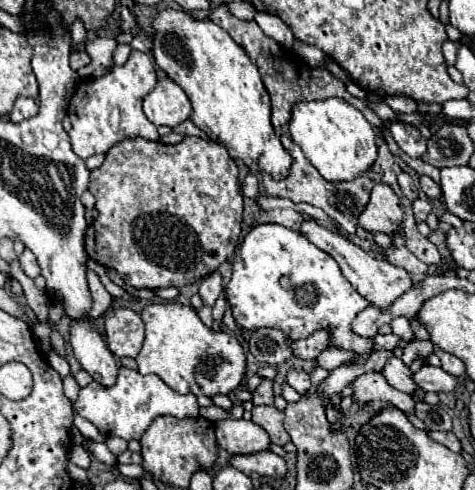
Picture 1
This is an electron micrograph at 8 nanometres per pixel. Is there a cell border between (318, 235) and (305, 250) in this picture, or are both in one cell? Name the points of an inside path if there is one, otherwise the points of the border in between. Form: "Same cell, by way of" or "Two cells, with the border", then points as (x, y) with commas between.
Two cells, with the border (301, 232), (313, 245), (319, 247), (321, 251), (328, 253), (328, 256), (333, 257), (337, 261), (343, 277), (367, 301)

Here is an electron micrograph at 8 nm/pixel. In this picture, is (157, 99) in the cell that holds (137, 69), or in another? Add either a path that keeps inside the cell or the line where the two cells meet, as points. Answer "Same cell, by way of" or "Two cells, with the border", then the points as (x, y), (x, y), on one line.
Two cells, with the border (158, 127), (147, 119), (142, 104), (144, 98), (156, 87), (160, 77)

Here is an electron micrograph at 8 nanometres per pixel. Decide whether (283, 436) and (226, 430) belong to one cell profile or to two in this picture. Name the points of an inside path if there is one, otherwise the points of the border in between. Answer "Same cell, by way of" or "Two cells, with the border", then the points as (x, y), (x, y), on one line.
Two cells, with the border (252, 420), (269, 434), (271, 444)

